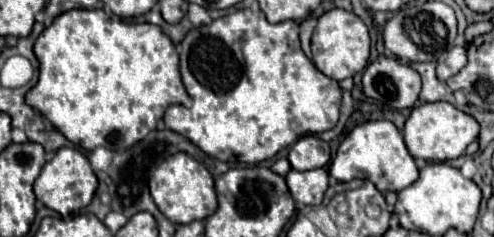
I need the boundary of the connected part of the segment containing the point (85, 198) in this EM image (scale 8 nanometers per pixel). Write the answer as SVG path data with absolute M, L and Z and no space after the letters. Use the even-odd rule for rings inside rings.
M61 148L55 152L55 158L49 160L39 178L35 180L35 196L41 200L47 208L59 212L63 218L71 216L73 212L79 212L81 208L89 206L93 194L97 190L97 176L89 166L89 160L83 152L77 148Z

